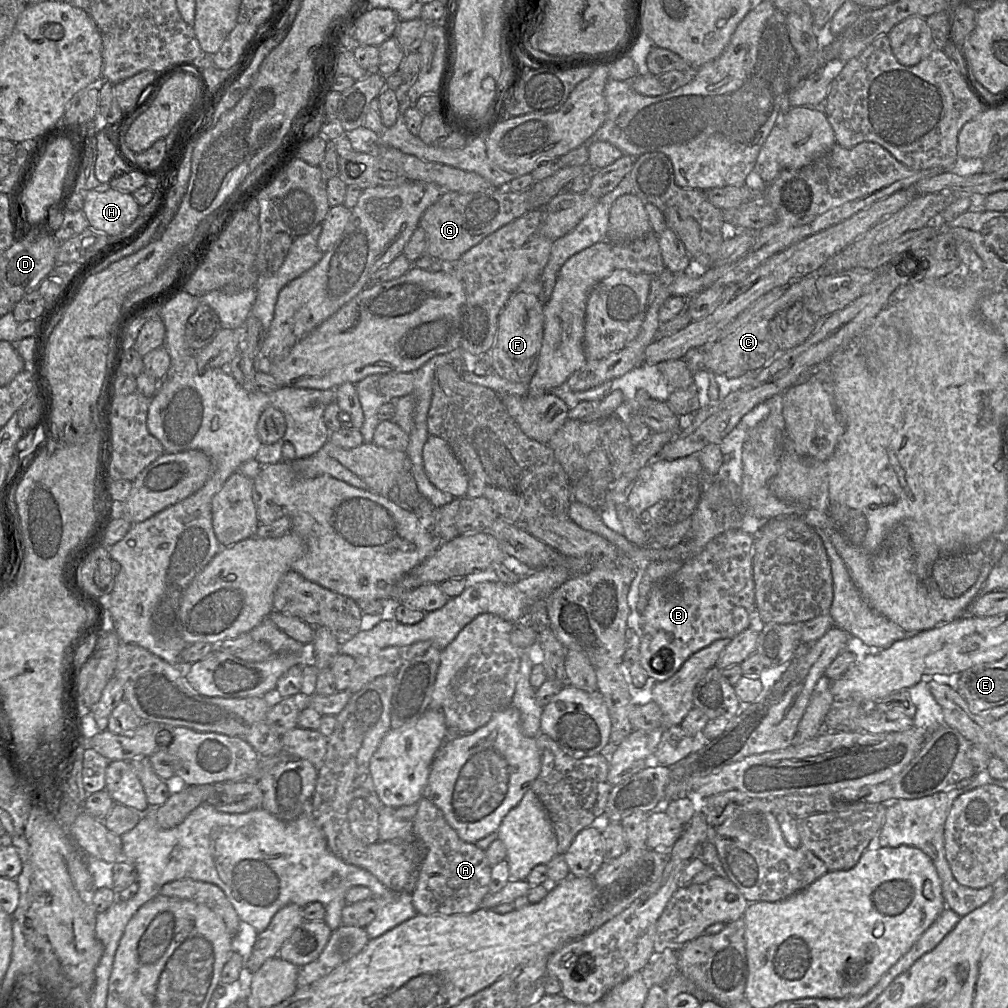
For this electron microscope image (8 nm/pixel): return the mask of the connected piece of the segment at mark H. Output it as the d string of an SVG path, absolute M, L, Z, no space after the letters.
M116 189L87 192L82 211L89 227L112 238L120 237L137 218L141 206L132 193Z

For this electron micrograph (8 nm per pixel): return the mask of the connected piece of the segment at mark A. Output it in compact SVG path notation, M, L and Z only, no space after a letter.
M424 796L418 802L412 823L415 837L426 847L426 855L417 868L416 885L411 894L417 914L466 914L480 908L483 898L489 893L492 869L485 851L475 843L460 839L442 811L428 797Z

